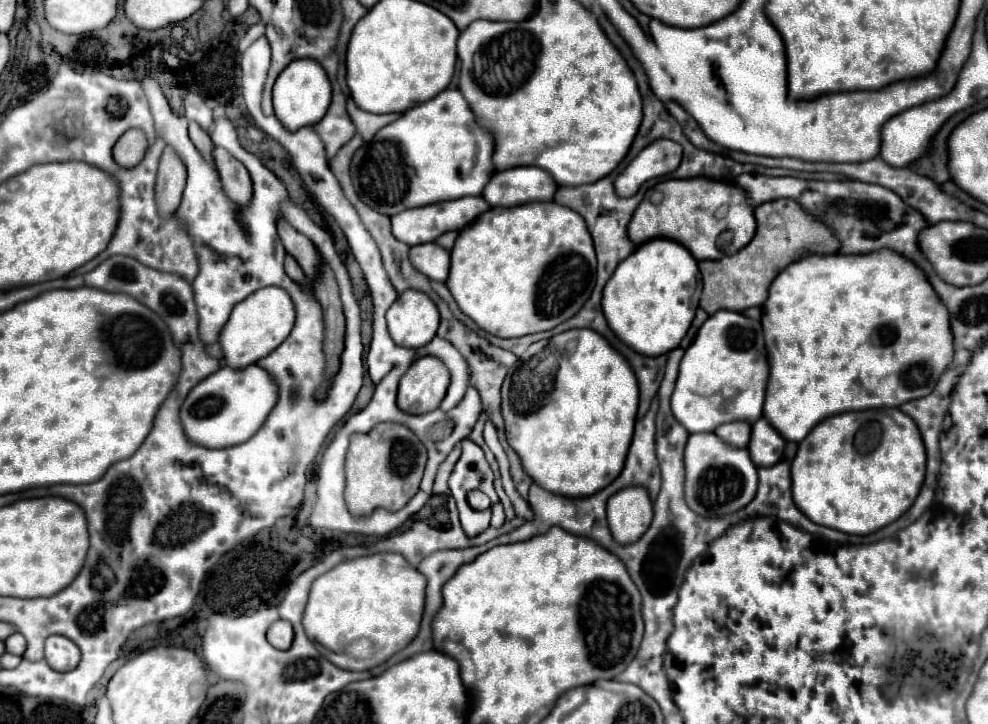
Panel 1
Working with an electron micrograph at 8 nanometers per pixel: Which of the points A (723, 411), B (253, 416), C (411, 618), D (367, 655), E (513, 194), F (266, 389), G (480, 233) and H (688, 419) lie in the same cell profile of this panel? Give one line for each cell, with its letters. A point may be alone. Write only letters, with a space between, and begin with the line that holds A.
A H
B F
C D
E
G

